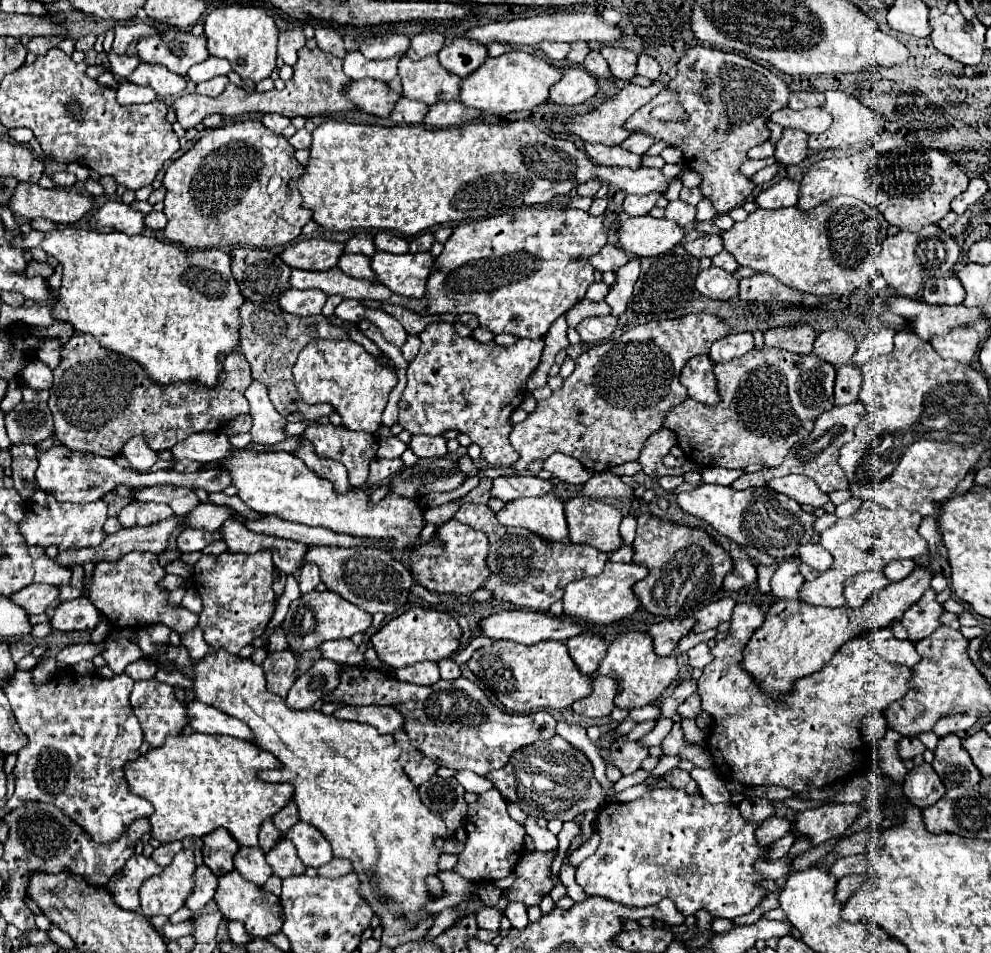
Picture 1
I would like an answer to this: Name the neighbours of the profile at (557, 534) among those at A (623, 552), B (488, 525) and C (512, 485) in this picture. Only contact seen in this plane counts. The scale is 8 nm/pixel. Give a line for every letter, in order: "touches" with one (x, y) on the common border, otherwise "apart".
A: apart
B: touches (528, 530)
C: touches (527, 496)

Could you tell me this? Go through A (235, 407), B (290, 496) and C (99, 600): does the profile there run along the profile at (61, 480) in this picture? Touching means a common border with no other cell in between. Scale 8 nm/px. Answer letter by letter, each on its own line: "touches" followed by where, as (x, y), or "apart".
A: touches (83, 452)
B: touches (225, 473)
C: apart

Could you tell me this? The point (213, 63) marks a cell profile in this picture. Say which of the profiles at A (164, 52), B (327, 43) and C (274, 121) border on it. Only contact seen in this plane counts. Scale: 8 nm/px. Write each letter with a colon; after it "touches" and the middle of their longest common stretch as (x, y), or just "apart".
A: touches (196, 64)
B: apart
C: apart

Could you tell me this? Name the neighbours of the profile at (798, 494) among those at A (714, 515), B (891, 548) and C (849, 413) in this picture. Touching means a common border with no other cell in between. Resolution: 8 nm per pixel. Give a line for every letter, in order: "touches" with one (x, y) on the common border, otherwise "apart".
A: touches (784, 494)
B: apart
C: touches (804, 476)

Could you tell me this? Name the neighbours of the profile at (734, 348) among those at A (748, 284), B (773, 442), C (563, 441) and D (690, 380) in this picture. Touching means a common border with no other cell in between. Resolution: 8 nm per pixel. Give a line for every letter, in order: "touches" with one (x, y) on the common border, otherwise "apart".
A: apart
B: touches (735, 358)
C: touches (718, 340)
D: touches (711, 359)

